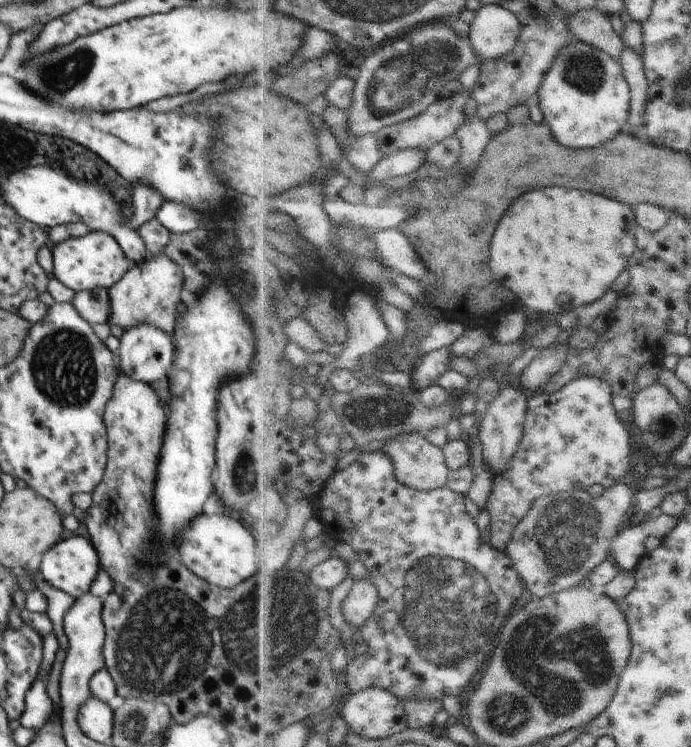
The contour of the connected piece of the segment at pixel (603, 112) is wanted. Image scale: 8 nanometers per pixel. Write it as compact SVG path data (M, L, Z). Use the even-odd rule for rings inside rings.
M576 41L558 56L542 84L538 103L558 142L576 149L597 149L623 133L633 111L633 89L622 62L597 46Z

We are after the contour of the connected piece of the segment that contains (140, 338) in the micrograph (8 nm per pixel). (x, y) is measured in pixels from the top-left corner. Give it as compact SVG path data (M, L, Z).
M148 324L128 328L119 339L119 372L134 380L162 380L172 364L172 338Z

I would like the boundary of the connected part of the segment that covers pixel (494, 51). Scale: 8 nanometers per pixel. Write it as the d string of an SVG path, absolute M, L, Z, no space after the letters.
M489 4L477 11L470 36L474 48L482 54L481 63L508 56L520 42L524 25L519 14L497 4Z

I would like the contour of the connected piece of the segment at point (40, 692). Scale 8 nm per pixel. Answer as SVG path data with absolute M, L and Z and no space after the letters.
M38 675L34 684L30 686L30 690L26 692L24 712L19 718L20 724L24 728L36 731L38 728L42 728L53 714L54 706L46 692L46 683L47 680Z

